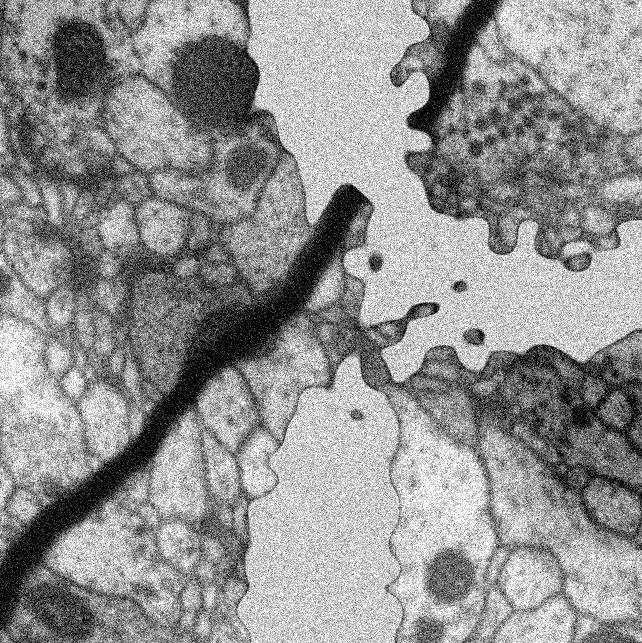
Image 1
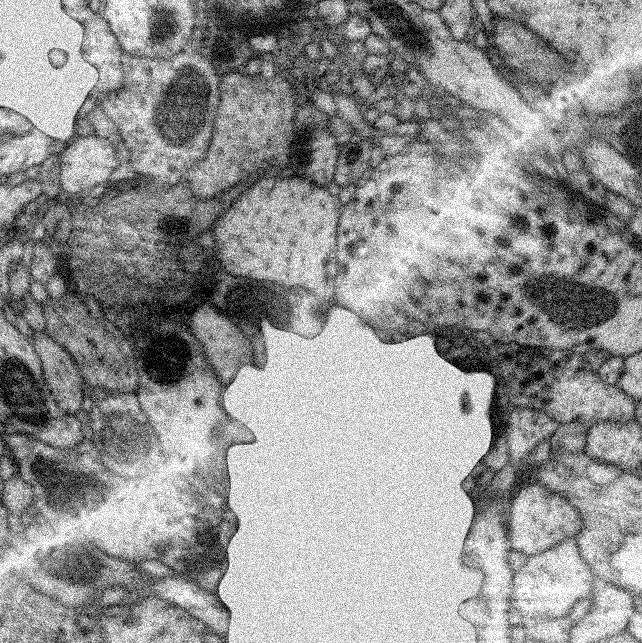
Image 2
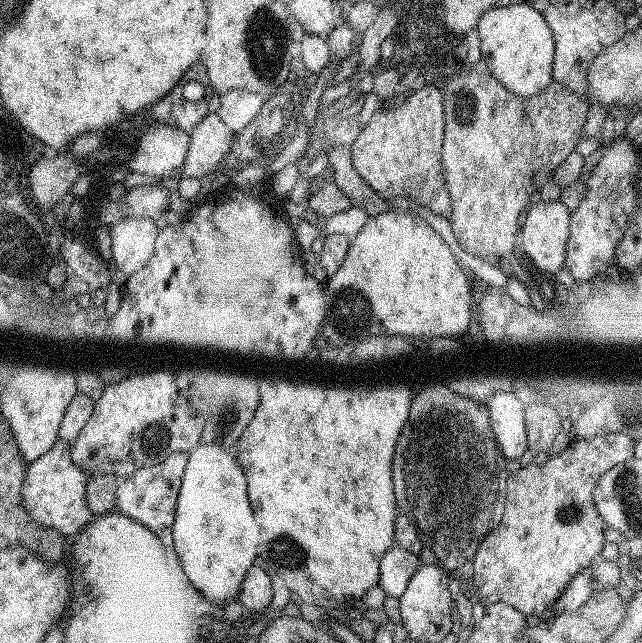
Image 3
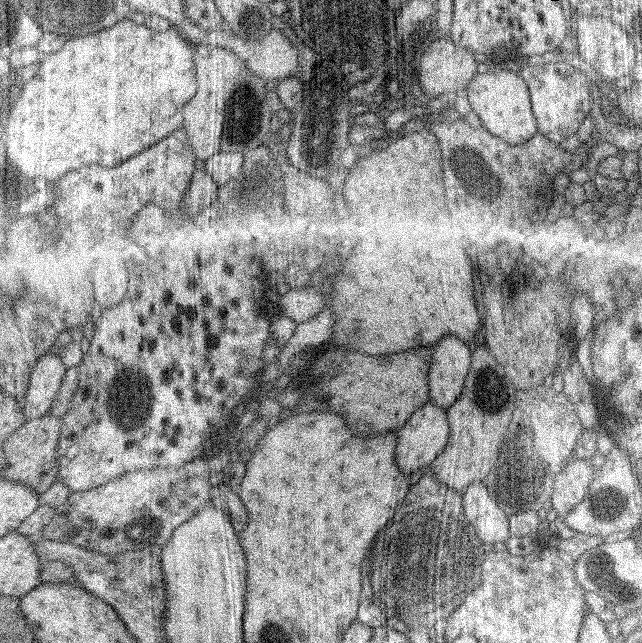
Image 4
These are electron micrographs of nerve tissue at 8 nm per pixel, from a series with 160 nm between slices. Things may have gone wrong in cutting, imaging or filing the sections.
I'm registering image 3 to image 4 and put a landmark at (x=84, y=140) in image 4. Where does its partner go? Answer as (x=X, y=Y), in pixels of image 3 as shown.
(x=82, y=76)

